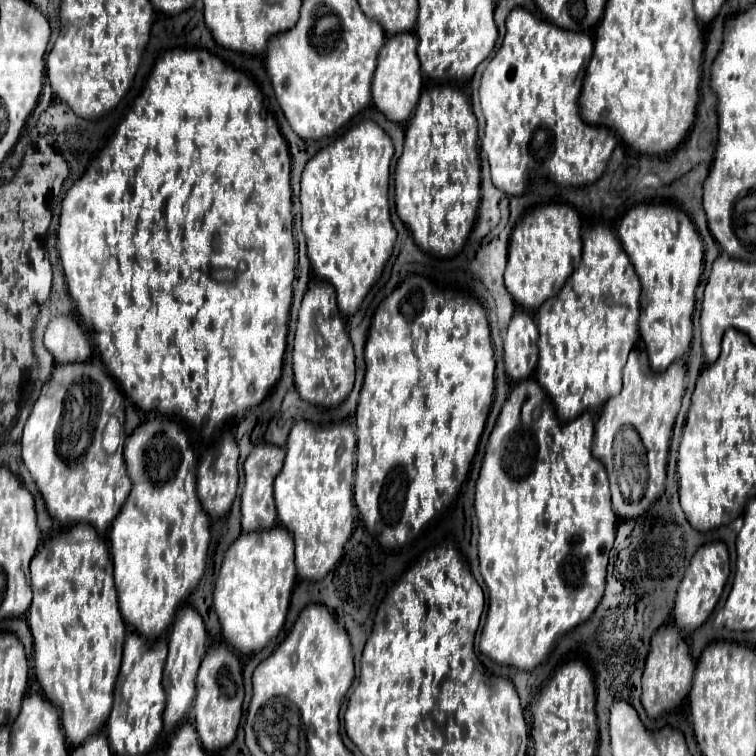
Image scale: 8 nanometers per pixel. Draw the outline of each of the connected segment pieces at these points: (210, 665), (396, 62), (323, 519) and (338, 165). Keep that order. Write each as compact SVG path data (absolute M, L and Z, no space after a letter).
M215 646L211 648L203 664L199 668L197 676L197 698L193 704L193 718L195 718L195 730L201 736L203 748L207 752L219 752L221 748L227 748L235 740L235 732L241 720L241 706L243 706L243 678L241 678L241 662L237 654L227 646Z
M411 32L395 34L389 36L385 46L379 52L377 58L377 70L373 74L373 84L371 84L371 94L373 94L373 104L377 110L395 124L405 124L409 116L415 110L415 102L419 100L423 88L423 78L419 70L419 58L417 58L417 38Z
M301 420L289 432L285 464L275 478L275 506L279 524L293 536L297 574L303 580L323 580L353 534L355 444L357 438L347 424L319 428Z
M371 120L347 130L331 146L319 150L305 166L301 178L301 210L303 234L307 238L307 256L313 274L333 284L337 292L339 310L353 316L371 286L381 276L395 244L395 228L389 216L389 166L393 158L391 138Z

